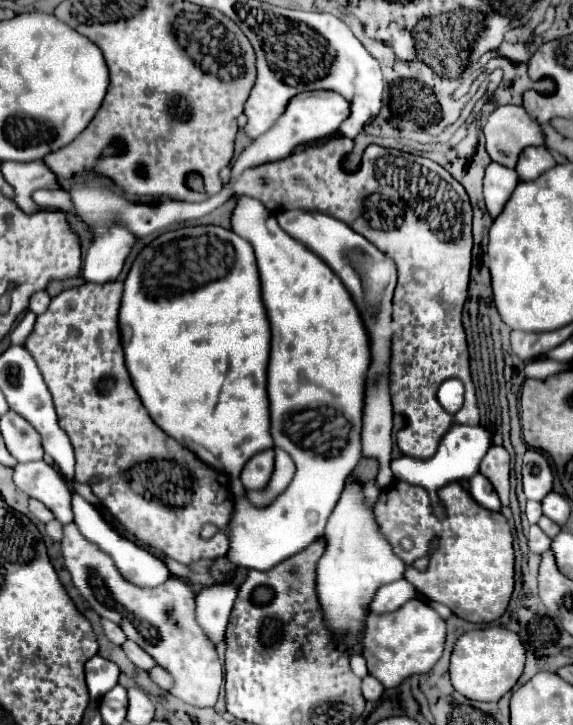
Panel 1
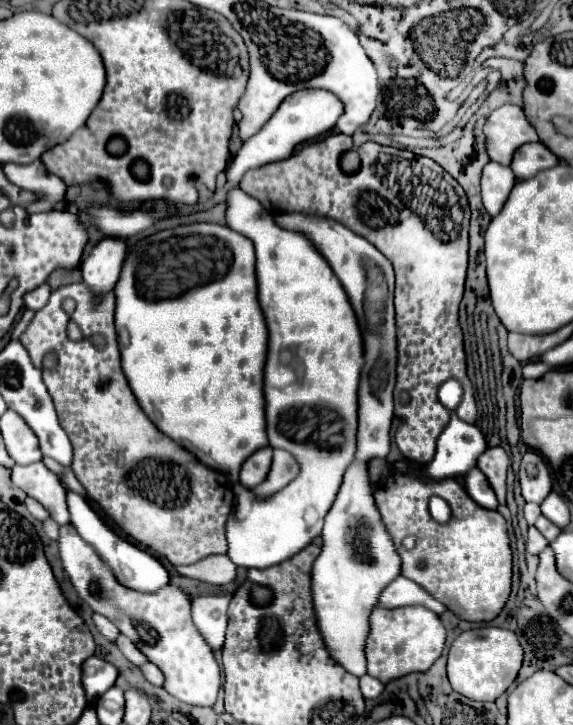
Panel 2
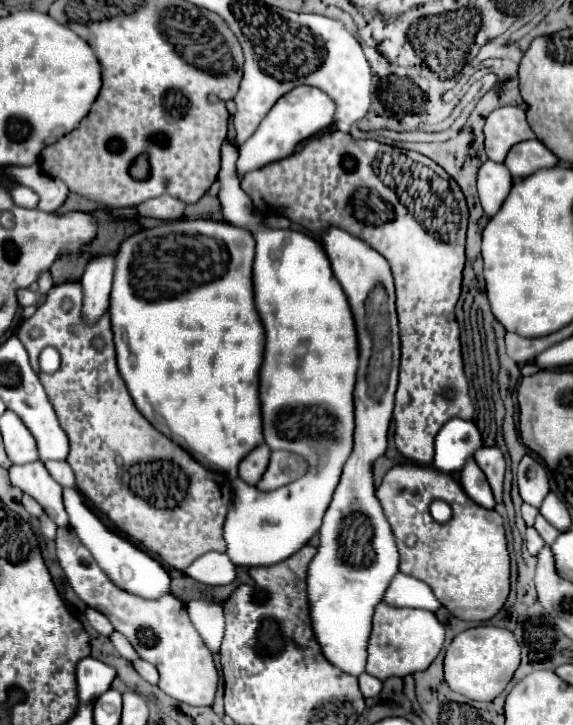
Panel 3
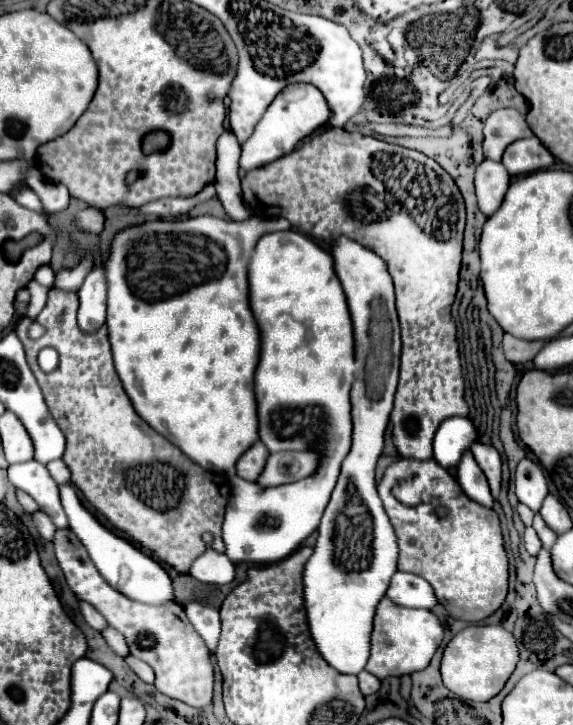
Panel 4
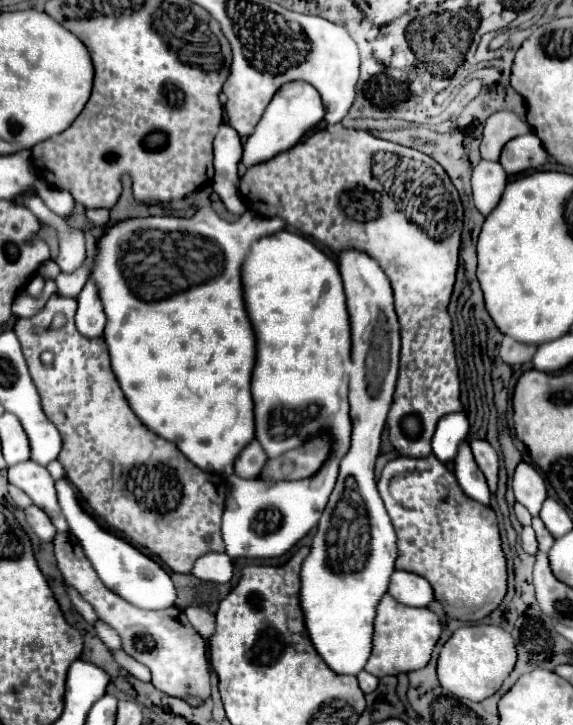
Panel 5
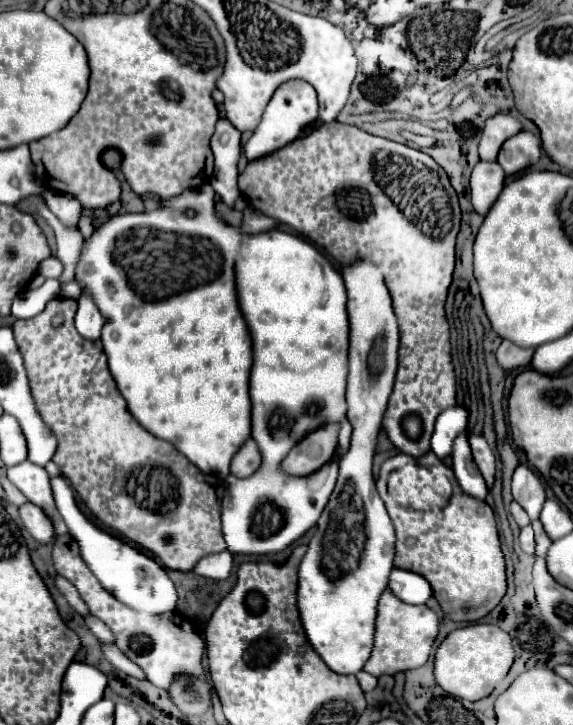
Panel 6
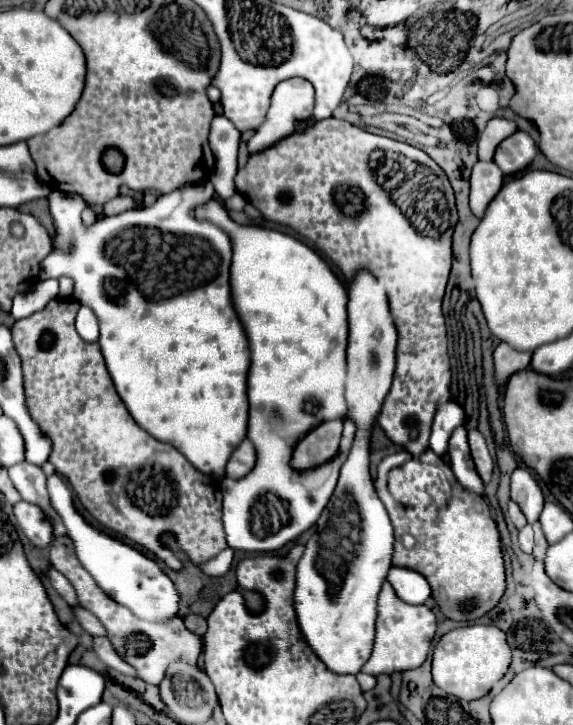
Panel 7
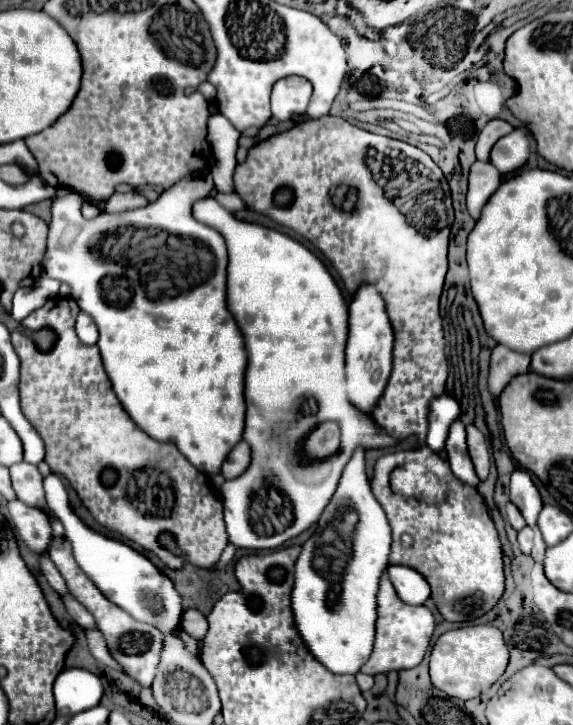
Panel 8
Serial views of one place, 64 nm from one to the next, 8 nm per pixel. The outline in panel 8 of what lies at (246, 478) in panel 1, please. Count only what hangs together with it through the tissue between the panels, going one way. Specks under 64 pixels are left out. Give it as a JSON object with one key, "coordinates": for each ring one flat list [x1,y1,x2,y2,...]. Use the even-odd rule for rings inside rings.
{"coordinates":[[240,440,228,454,228,458,222,462,220,474,228,480,228,478,236,478,240,476,240,472,244,472,244,468,248,466,250,460,250,448,244,440]]}

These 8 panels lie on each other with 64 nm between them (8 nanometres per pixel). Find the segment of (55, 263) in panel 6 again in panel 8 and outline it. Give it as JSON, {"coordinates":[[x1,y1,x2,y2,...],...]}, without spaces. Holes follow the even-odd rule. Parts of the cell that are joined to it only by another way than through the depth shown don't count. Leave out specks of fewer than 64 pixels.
{"coordinates":[[188,174,178,184,168,188,156,202,144,208,120,214,100,212,92,220,86,220,80,212,80,194,72,192,64,198,56,198,52,204,48,248,44,256,46,276,68,284,80,310,96,322,104,370,128,416,154,440,174,442,176,448,208,476,220,472,220,464,228,452,242,440,246,412,244,338,226,308,226,244,220,232,194,220,192,216,192,204,206,198,212,188,210,174],[134,236,140,238,140,242,156,242,158,258,166,258,166,290,158,290,156,286,156,294,148,294,138,266,132,260,126,260,124,250,116,256,116,242,136,242,128,240]]}

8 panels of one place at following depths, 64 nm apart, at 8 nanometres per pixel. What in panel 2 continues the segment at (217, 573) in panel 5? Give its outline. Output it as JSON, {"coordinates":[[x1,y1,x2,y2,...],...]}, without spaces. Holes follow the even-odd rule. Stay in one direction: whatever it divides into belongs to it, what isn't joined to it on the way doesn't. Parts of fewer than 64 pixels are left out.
{"coordinates":[[212,554,208,558,202,558,200,562,192,566,178,566,176,568,182,576,202,580,214,586,220,584,230,584,236,578,236,566,234,566,234,576,232,576,232,560,226,554]]}

